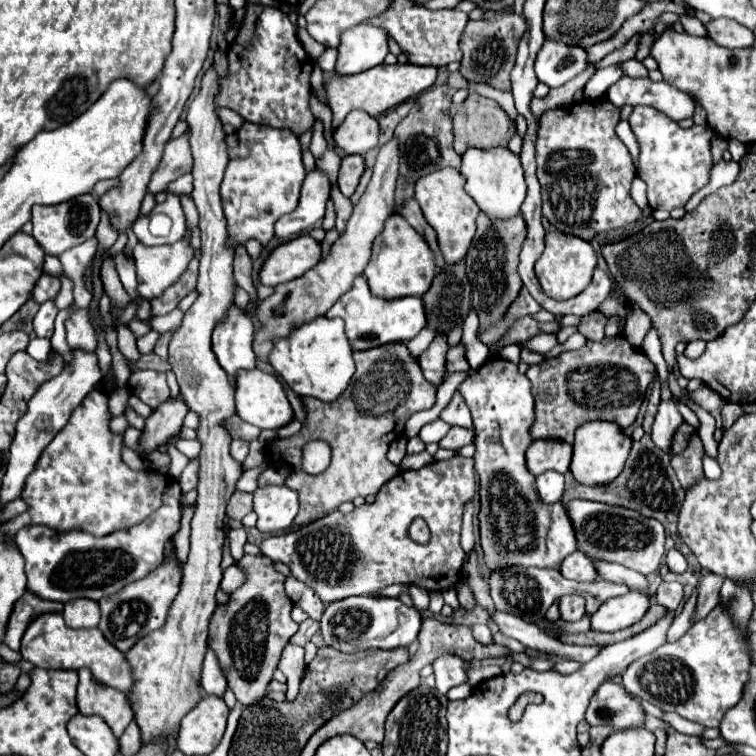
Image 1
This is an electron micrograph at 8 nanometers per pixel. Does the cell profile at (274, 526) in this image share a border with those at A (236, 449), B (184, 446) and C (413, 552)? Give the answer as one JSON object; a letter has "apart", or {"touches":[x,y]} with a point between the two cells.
{"A":"apart","B":"apart","C":{"touches":[279,533]}}

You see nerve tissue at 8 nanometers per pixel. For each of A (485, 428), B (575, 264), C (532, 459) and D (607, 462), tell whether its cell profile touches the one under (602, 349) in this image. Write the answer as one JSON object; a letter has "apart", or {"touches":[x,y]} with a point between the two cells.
{"A":{"touches":[533,406]},"B":"apart","C":{"touches":[554,438]},"D":{"touches":[597,420]}}

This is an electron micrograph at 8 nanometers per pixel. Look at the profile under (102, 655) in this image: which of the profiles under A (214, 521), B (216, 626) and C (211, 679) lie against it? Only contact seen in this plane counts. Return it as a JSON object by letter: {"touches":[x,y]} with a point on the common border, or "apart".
{"A":{"touches":[132,673]},"B":"apart","C":"apart"}

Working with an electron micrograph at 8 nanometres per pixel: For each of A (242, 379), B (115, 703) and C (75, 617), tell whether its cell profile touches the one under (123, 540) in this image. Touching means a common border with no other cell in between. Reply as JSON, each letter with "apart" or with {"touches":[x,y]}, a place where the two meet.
{"A":"apart","B":"apart","C":{"touches":[82,597]}}

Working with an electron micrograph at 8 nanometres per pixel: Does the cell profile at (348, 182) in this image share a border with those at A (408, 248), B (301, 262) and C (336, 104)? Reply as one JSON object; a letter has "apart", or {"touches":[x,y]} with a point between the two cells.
{"A":"apart","B":"apart","C":"apart"}

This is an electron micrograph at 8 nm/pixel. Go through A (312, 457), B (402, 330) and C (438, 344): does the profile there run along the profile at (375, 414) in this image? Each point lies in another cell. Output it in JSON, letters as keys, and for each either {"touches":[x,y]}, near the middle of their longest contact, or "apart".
{"A":{"touches":[330,458]},"B":{"touches":[379,346]},"C":{"touches":[424,376]}}

